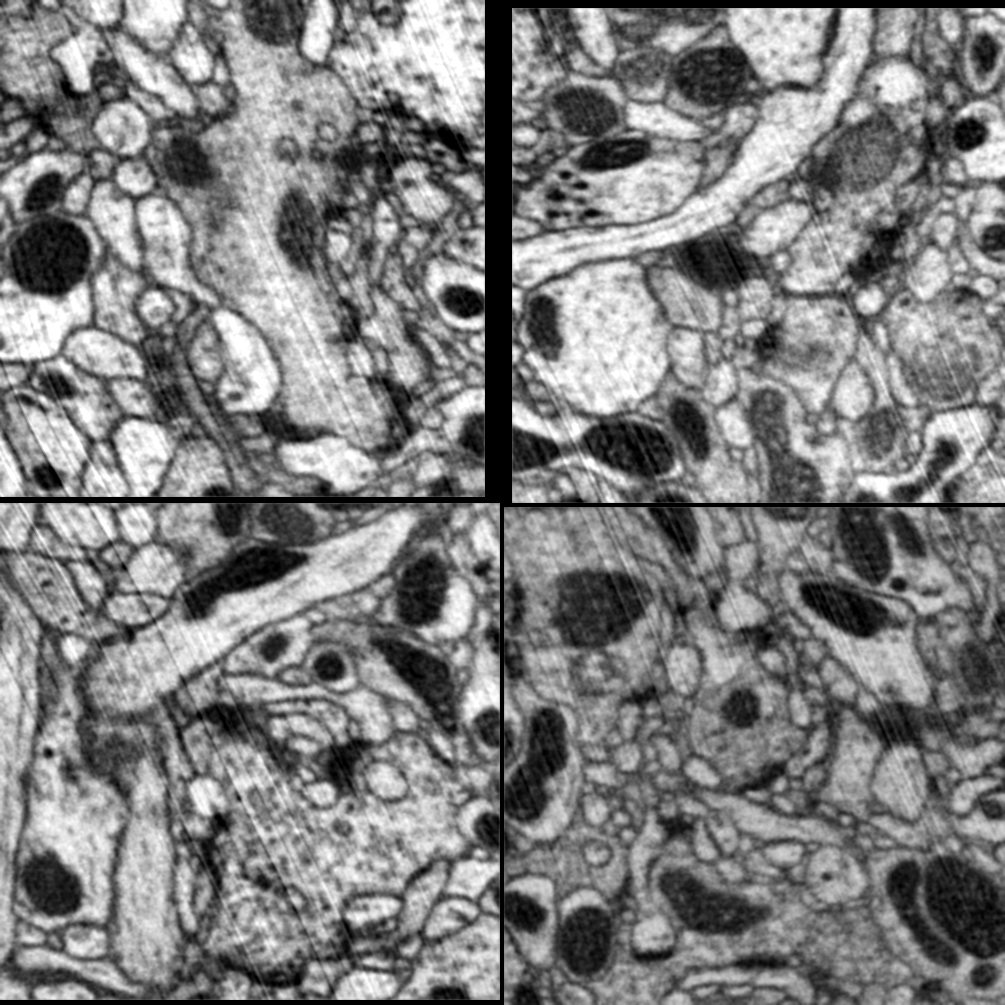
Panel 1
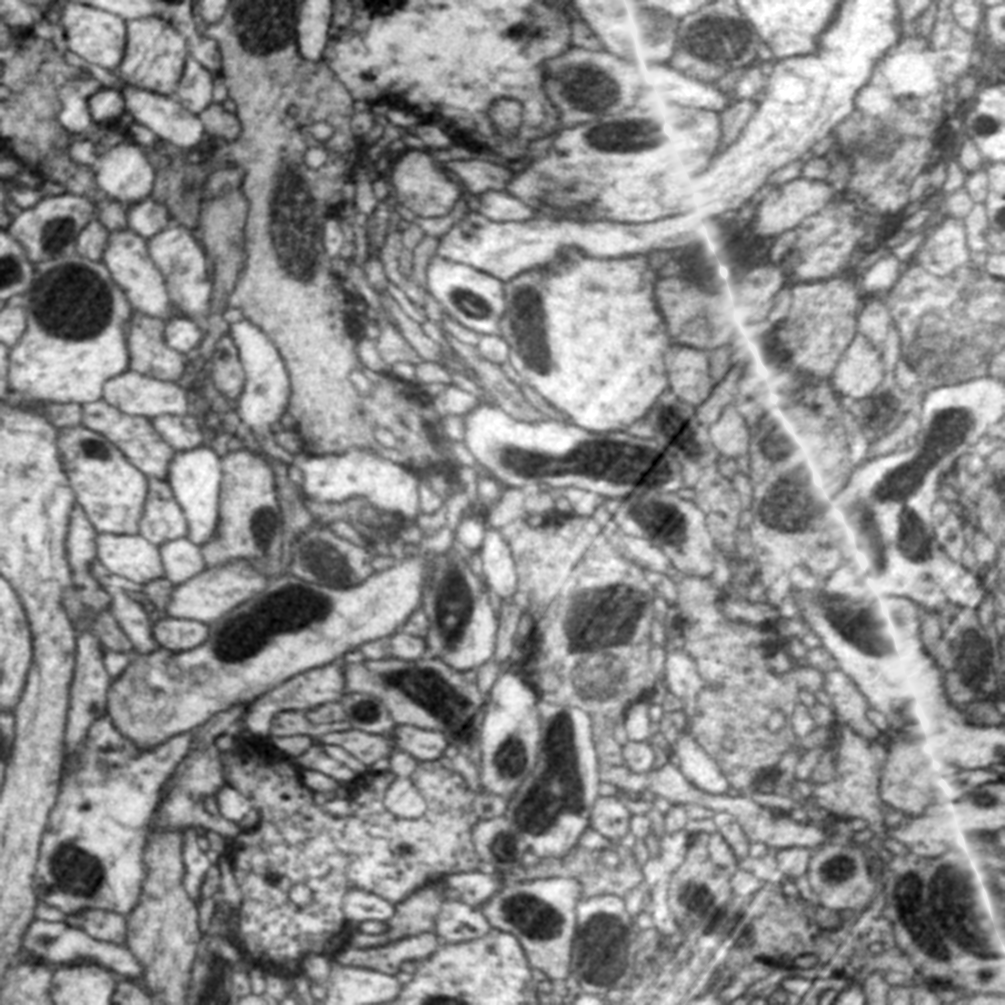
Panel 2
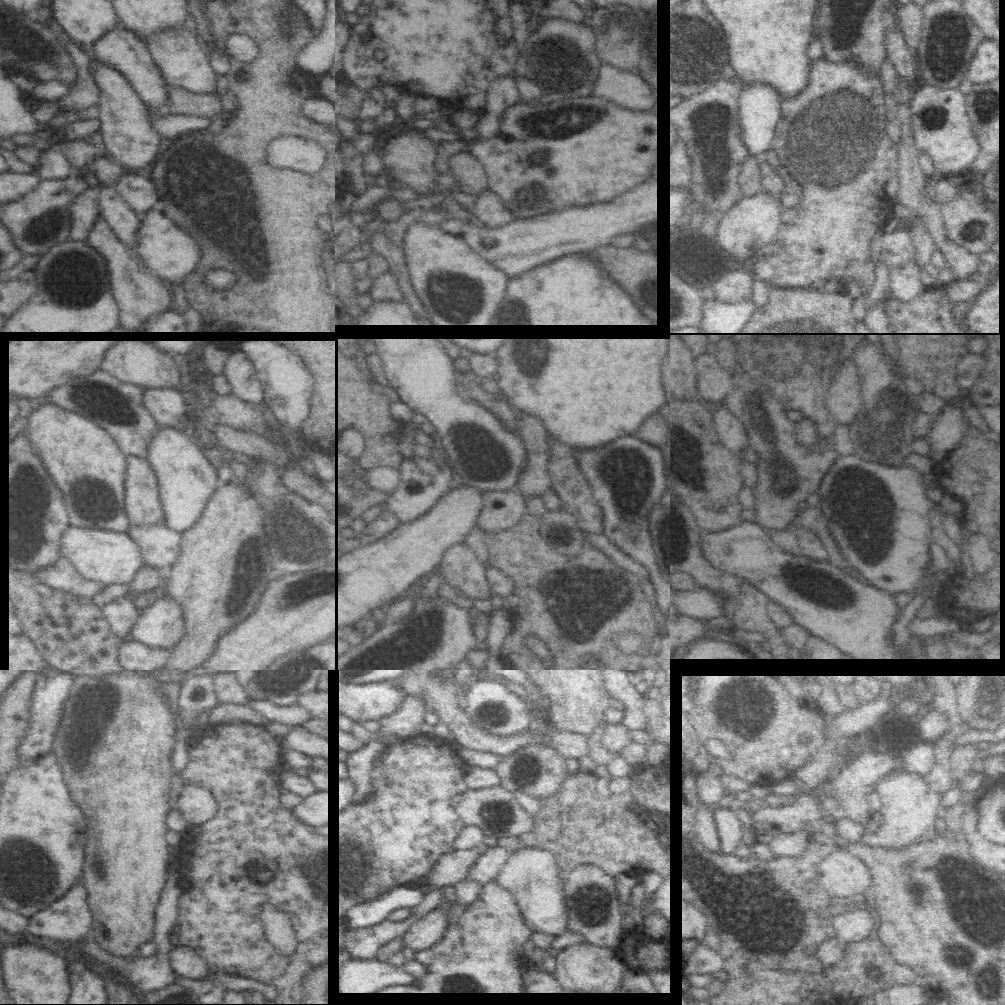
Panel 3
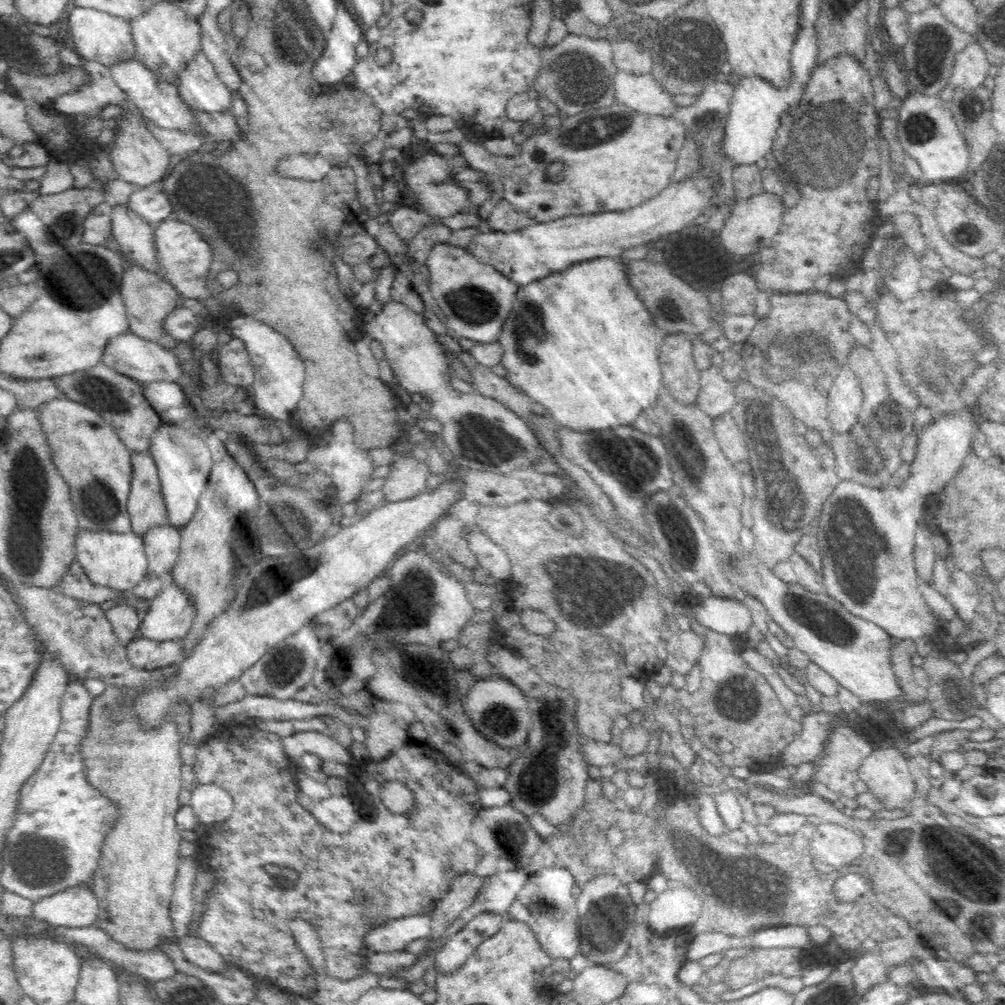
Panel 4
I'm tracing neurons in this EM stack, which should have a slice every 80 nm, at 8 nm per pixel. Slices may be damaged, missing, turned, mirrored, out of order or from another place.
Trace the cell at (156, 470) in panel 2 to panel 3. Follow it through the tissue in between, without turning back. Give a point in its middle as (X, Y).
(117, 407)

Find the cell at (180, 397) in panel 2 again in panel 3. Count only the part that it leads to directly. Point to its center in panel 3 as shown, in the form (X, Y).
(135, 362)

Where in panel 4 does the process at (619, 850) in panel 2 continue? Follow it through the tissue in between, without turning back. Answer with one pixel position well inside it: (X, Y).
(749, 887)

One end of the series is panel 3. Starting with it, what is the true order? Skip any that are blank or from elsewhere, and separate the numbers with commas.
3, 4, 1, 2

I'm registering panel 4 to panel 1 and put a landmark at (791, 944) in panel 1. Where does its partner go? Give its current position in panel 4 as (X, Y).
(799, 904)

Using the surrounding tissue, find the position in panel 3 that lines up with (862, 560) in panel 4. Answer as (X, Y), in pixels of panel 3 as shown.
(874, 526)

